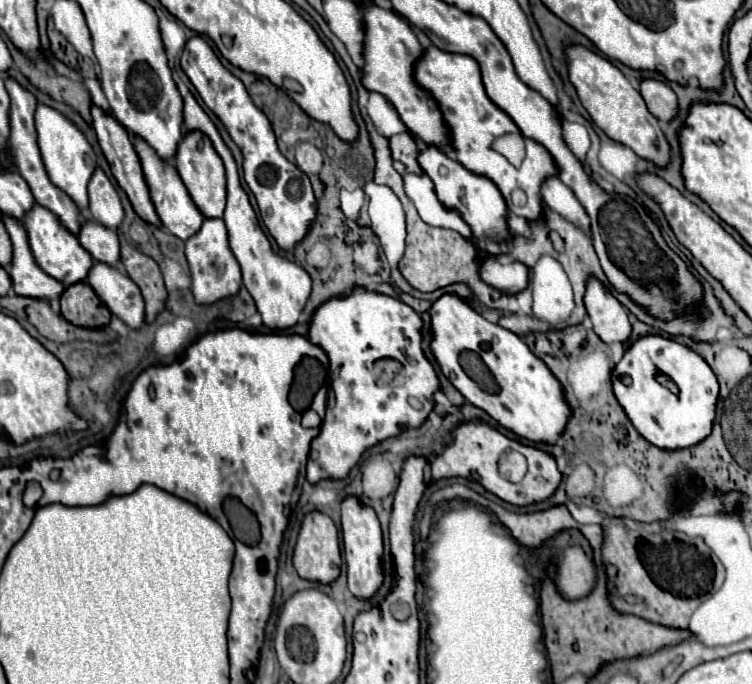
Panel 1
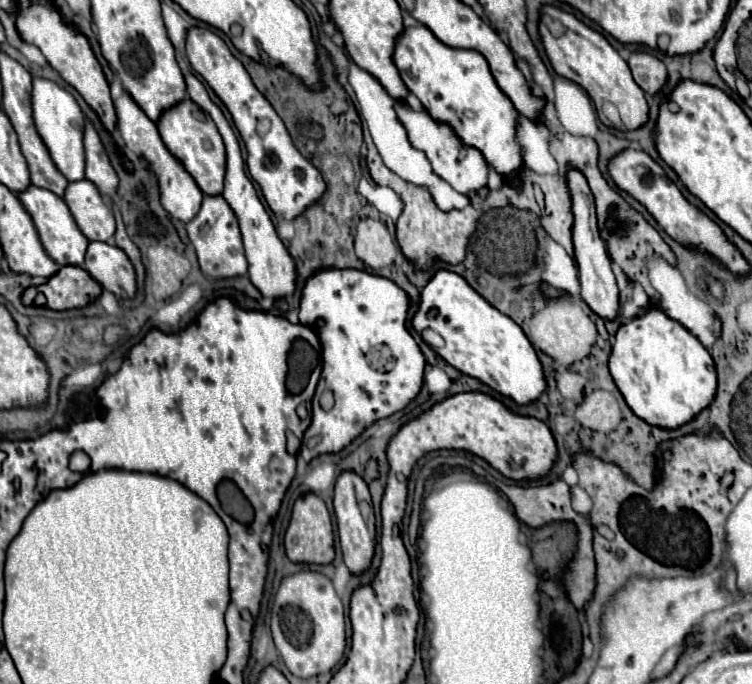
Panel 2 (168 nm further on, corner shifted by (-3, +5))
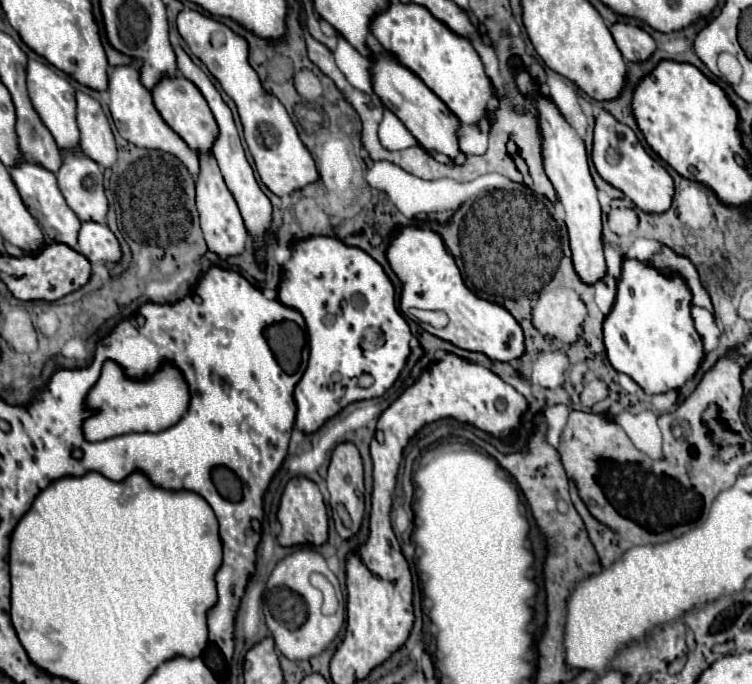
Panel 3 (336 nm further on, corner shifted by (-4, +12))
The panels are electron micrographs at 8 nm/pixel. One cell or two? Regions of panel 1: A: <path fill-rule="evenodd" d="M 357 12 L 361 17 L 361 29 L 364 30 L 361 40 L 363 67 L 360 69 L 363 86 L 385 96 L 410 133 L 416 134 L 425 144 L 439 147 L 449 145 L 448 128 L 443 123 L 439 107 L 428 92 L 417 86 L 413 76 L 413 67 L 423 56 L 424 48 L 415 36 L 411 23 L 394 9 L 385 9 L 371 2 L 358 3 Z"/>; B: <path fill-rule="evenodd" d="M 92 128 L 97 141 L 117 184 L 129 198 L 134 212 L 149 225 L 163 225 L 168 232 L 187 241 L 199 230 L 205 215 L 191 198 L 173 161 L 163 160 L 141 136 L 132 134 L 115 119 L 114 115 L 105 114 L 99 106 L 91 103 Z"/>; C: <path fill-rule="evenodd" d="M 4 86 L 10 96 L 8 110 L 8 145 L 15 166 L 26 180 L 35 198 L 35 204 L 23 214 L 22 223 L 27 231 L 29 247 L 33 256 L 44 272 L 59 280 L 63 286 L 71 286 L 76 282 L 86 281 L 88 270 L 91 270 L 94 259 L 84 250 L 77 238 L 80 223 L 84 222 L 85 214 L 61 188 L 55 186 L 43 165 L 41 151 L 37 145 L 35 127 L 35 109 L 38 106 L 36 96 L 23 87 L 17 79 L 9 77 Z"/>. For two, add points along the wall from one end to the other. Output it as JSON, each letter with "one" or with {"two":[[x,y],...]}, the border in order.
{"A":"one","B":{"two":[[130,135],[130,142],[138,157],[144,182],[160,224]]},"C":{"two":[[36,203],[47,207],[76,235]]}}

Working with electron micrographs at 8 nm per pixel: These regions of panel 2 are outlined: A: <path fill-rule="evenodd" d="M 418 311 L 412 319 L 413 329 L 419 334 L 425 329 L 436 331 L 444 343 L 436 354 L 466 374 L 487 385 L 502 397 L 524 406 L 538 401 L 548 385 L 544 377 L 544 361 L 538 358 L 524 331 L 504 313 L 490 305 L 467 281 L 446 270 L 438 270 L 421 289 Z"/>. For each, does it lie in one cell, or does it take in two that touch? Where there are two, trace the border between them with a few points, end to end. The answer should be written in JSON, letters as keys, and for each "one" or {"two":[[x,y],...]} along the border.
{"A":"one"}

